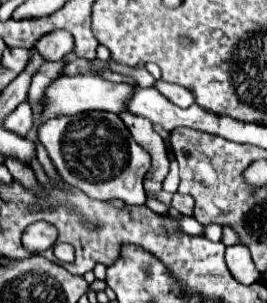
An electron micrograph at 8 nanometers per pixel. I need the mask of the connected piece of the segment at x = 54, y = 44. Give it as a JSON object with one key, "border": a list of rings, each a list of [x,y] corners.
{"border":[[[58,30],[58,32],[50,32],[50,34],[42,36],[34,44],[34,48],[46,60],[60,60],[60,56],[66,56],[68,52],[72,52],[74,40],[64,30]]]}

